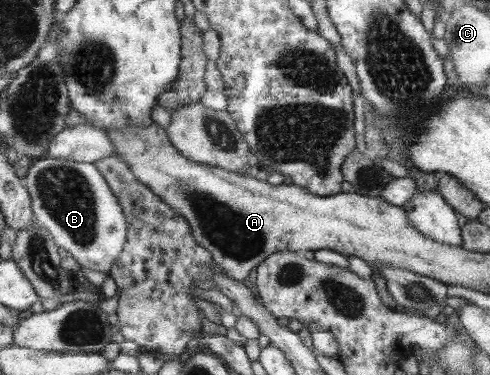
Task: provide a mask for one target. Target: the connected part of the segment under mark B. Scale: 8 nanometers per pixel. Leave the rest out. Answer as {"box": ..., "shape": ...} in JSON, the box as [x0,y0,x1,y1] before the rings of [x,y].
{"box":[23,157,128,273],"shape":[[[53,157],[33,161],[23,179],[32,200],[36,223],[47,228],[58,247],[67,250],[81,267],[108,273],[128,241],[128,221],[116,194],[94,163]]]}

